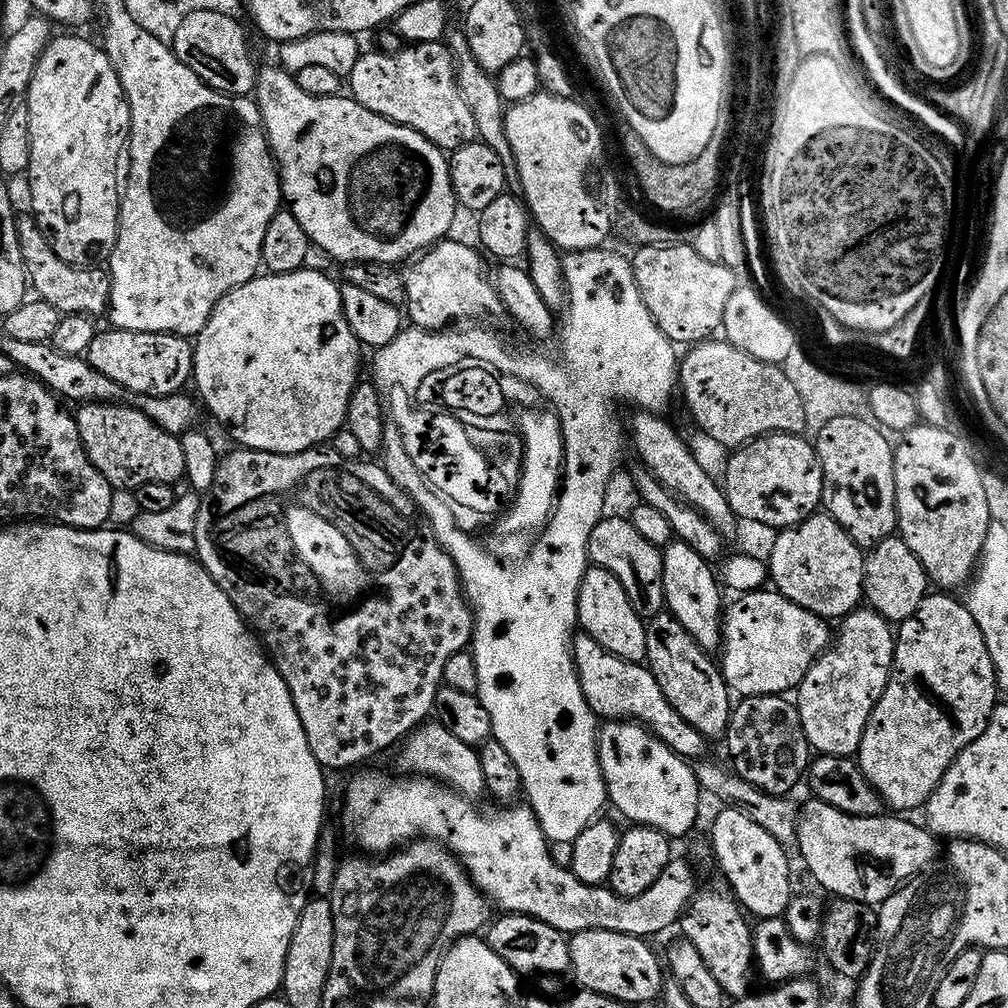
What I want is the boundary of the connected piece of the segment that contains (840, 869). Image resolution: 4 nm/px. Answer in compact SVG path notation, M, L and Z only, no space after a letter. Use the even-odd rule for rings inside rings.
M812 798L799 809L799 818L802 826L808 824L808 828L816 828L816 832L802 832L803 867L808 868L809 874L826 891L841 896L844 899L841 901L853 905L884 904L908 881L927 873L927 868L936 860L937 837L927 827L920 825L919 828L908 821L911 819L896 814L848 816ZM811 806L818 808L812 810Z

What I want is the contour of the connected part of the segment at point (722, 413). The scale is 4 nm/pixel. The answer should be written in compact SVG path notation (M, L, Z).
M720 338L701 342L689 352L692 353L685 360L683 357L678 364L678 388L679 391L684 391L684 400L688 403L688 412L692 415L693 422L714 443L721 444L722 447L728 448L727 450L735 450L774 432L800 434L805 431L802 400L793 392L789 378L777 365L758 362Z

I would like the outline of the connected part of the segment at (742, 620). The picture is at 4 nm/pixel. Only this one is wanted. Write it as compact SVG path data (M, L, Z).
M775 590L746 592L733 600L736 601L729 608L727 605L722 612L722 651L719 653L720 658L718 657L718 668L722 673L724 683L740 698L784 696L788 694L788 691L791 693L793 690L799 689L806 674L829 647L829 621L821 620L813 612L797 607Z

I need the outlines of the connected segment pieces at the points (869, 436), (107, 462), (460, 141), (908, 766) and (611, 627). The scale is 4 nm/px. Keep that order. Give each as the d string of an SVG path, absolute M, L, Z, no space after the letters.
M861 417L834 418L815 436L816 456L824 475L823 511L844 527L861 549L889 539L898 528L893 441L888 441L891 439L875 423Z
M119 403L90 404L79 409L74 419L88 463L95 466L117 489L135 490L143 484L183 481L182 446L173 433L159 428L139 407L119 408Z
M441 43L404 46L401 52L387 56L384 52L361 55L346 79L351 99L365 112L372 112L391 124L411 128L429 145L451 154L469 143L469 111L464 108L452 78L452 64L442 52Z
M935 594L925 596L924 601L920 604L920 609L909 620L905 620L903 624L899 625L898 635L896 636L896 663L892 666L892 677L889 678L886 690L876 704L876 709L872 711L872 717L868 719L868 725L864 731L858 753L858 765L865 778L874 787L883 803L889 809L900 814L912 814L908 812L914 811L915 808L923 809L927 805L928 800L934 794L934 790L940 785L944 775L947 774L948 767L958 758L958 754L962 750L966 750L966 746L970 746L975 740L982 738L982 734L988 725L988 719L992 716L992 711L996 709L998 703L994 662L991 661L990 652L983 640L983 634L975 624L970 610L959 599L956 601L952 597L955 595L936 595L940 596L935 596Z
M593 567L581 582L577 614L579 627L610 655L632 664L640 664L646 660L645 621L630 606L622 586L603 568Z

